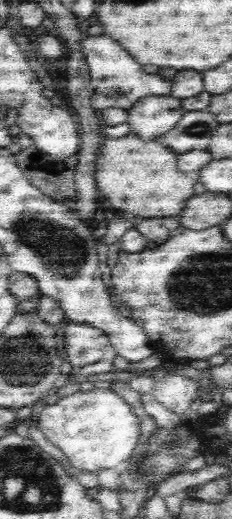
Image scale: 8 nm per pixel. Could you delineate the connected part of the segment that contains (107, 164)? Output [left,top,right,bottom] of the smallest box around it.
[96,131,198,218]

